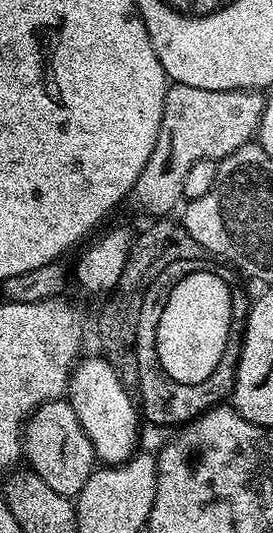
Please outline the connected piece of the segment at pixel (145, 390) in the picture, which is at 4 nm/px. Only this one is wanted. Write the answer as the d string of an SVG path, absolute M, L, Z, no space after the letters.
M169 262L155 276L154 281L147 286L147 291L140 299L138 317L135 326L135 358L139 371L139 382L137 383L137 398L142 417L145 417L153 424L159 426L175 426L174 428L184 426L192 420L196 420L209 409L218 407L224 403L231 395L234 386L234 380L237 376L229 376L229 343L224 346L224 352L215 370L197 383L176 382L162 368L158 356L158 326L163 309L167 306L167 300L171 296L175 285L185 278L186 274L173 272L175 262Z

